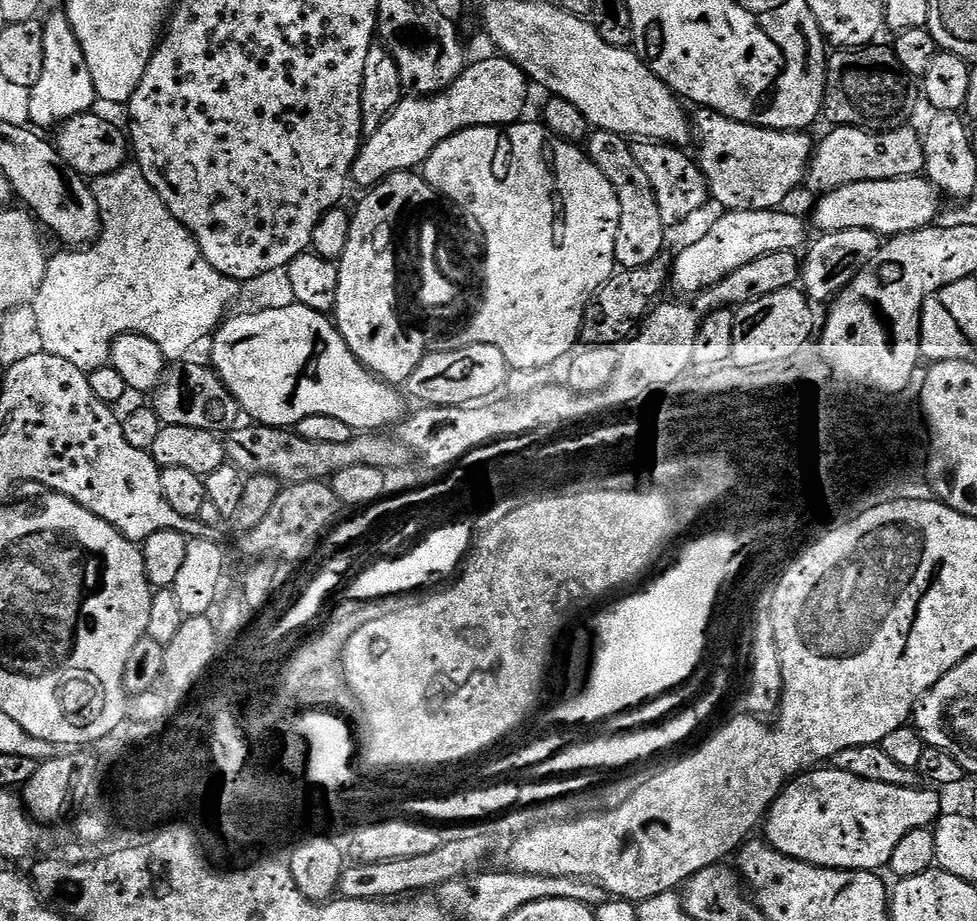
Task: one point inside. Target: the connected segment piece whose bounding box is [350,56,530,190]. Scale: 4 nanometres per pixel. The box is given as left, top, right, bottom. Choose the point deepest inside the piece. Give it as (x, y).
(493, 92)

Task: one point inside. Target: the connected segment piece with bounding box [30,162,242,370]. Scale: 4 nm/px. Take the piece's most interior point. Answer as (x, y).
(144, 273)

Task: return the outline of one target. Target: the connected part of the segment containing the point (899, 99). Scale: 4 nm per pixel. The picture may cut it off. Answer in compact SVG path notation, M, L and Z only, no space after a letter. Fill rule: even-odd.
M891 47L836 50L827 57L824 73L823 119L841 128L867 128L870 132L891 132L909 123L918 100L918 84L898 62Z

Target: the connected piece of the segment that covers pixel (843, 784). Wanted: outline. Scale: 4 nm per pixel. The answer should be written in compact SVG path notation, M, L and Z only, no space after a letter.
M817 766L785 784L762 821L762 836L774 850L819 868L841 868L847 872L876 872L880 868L887 869L892 862L894 846L898 846L898 842L902 842L906 834L935 825L942 815L941 793L920 787L907 788L870 782L854 778L854 774L846 774L846 770Z

